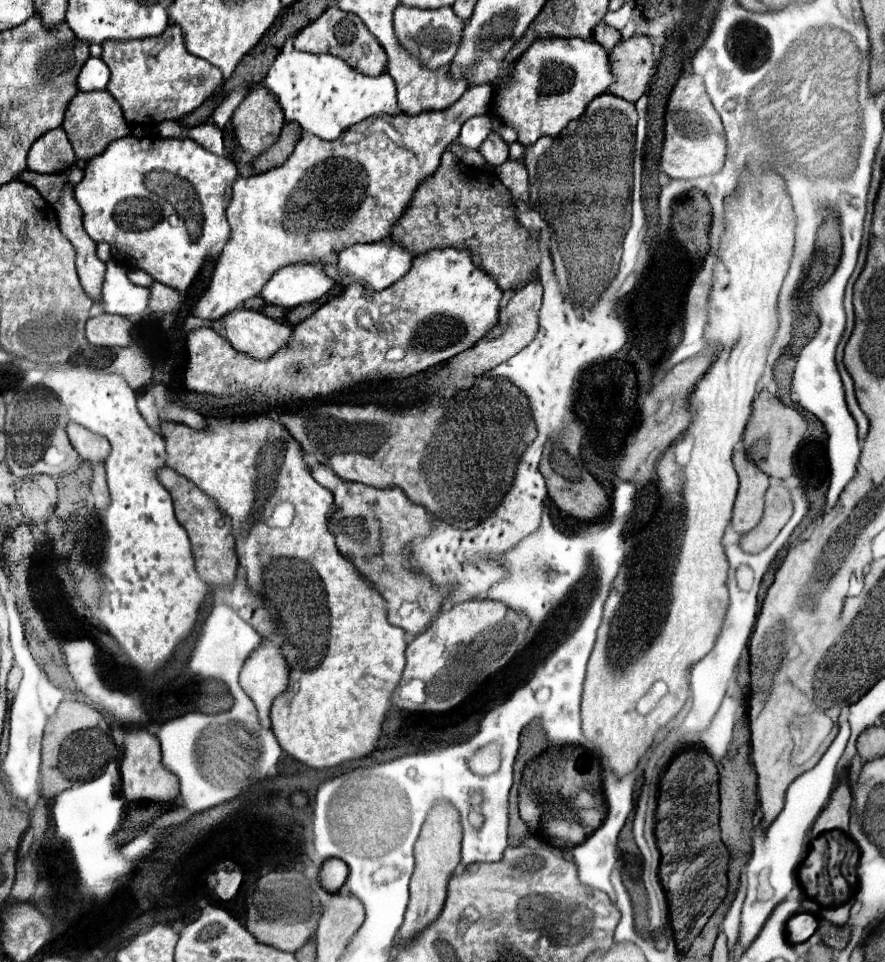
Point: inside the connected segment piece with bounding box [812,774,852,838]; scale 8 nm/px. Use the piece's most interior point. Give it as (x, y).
(836, 814)

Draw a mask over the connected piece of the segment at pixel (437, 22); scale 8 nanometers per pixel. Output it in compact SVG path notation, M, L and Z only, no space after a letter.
M400 4L394 12L394 28L396 36L400 36L400 44L408 48L410 52L418 52L420 60L428 64L428 68L442 68L448 66L460 46L462 30L464 30L464 20L454 14L452 8L438 8L438 10L420 10L420 8L410 8Z

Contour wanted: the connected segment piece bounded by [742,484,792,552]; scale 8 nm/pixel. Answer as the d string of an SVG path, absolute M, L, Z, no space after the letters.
M782 484L770 486L766 492L766 510L762 522L756 526L756 530L744 534L742 548L746 552L760 552L764 550L784 528L784 524L792 516L792 498L790 490Z

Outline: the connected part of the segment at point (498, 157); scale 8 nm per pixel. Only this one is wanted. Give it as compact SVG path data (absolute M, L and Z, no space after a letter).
M490 132L478 150L486 158L486 162L492 164L494 168L508 160L508 144L496 132Z

